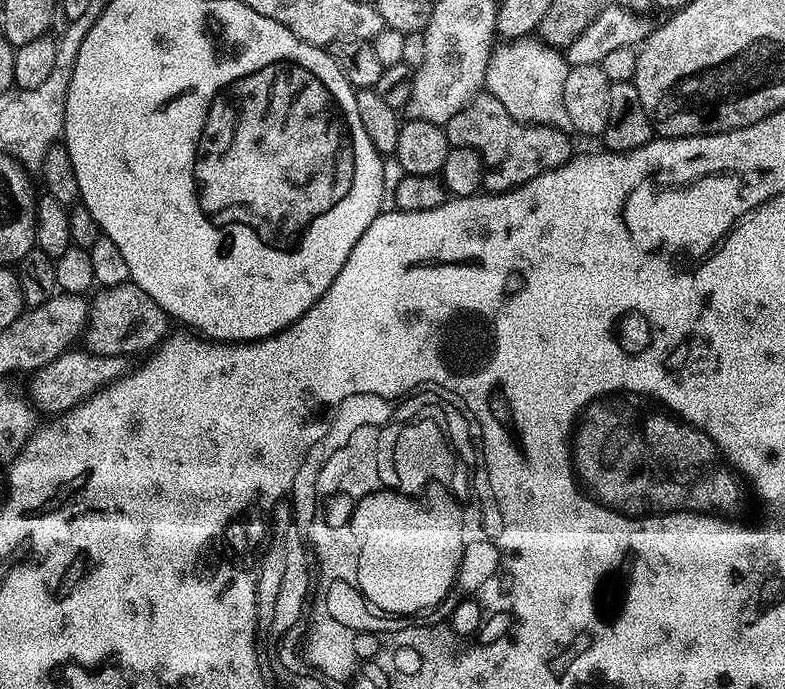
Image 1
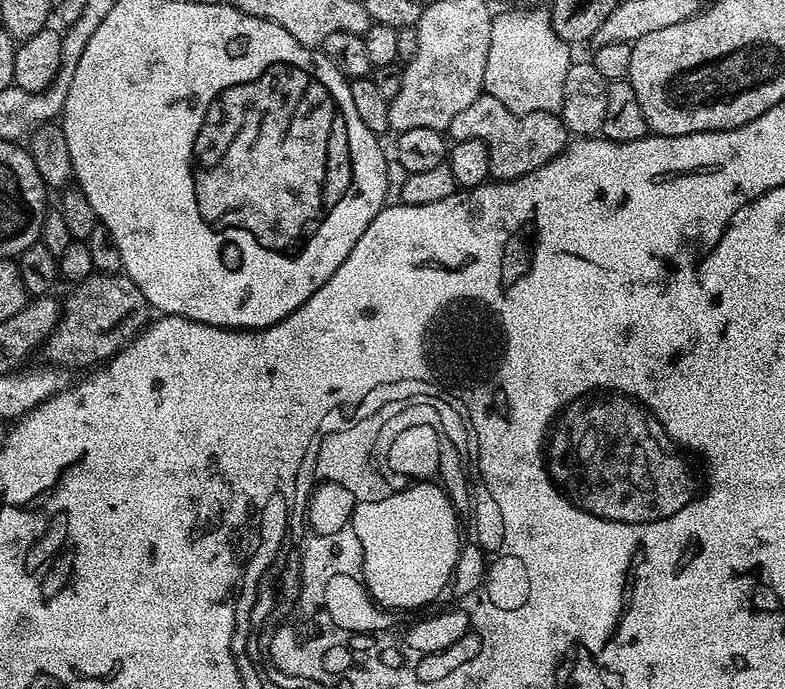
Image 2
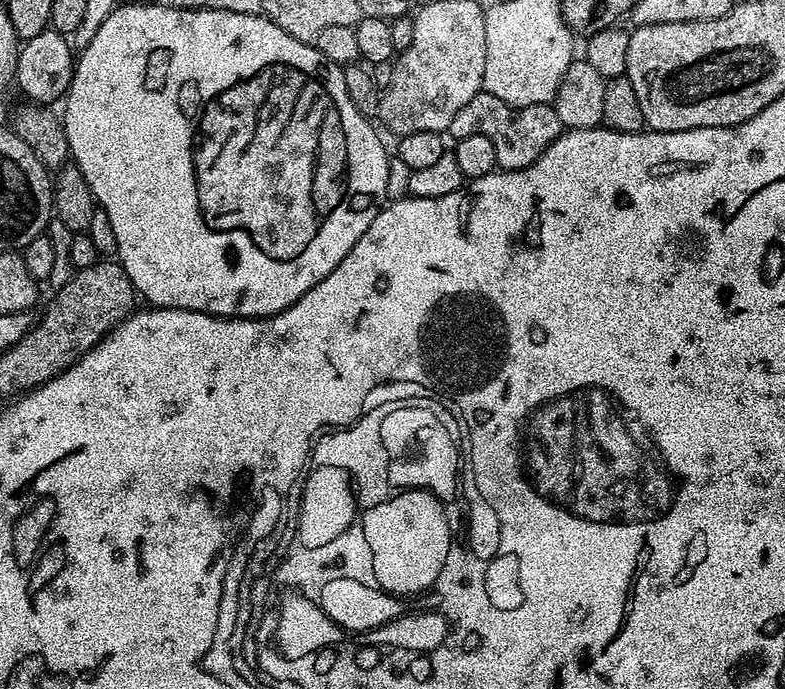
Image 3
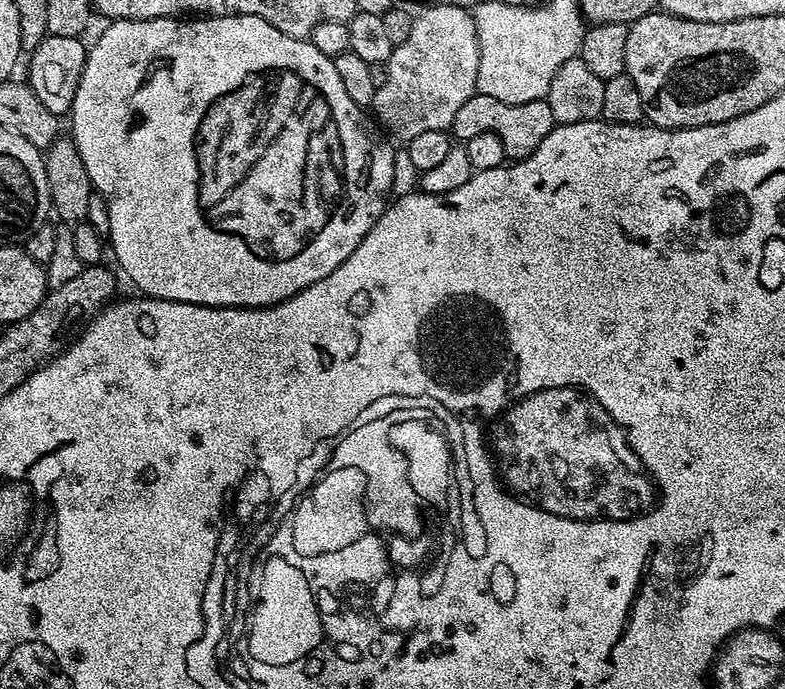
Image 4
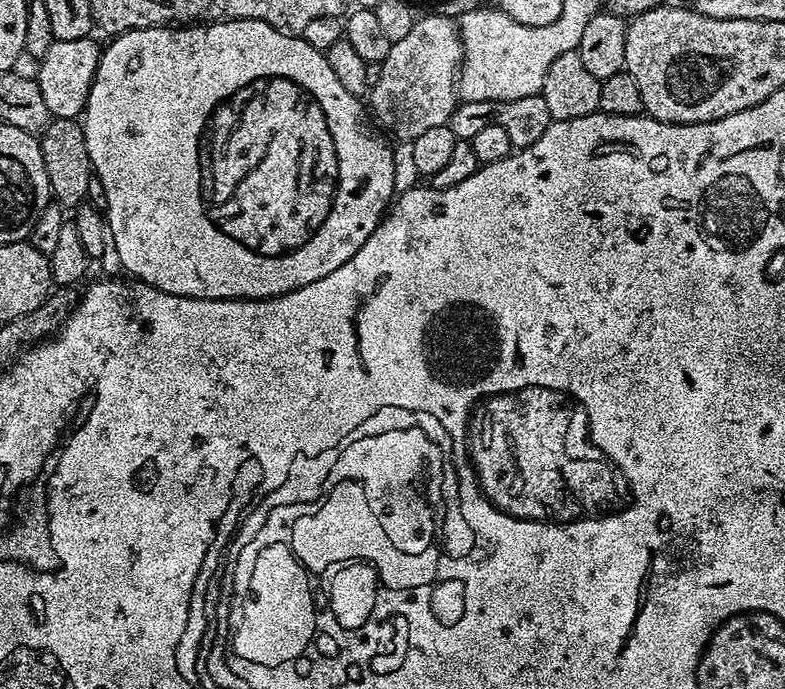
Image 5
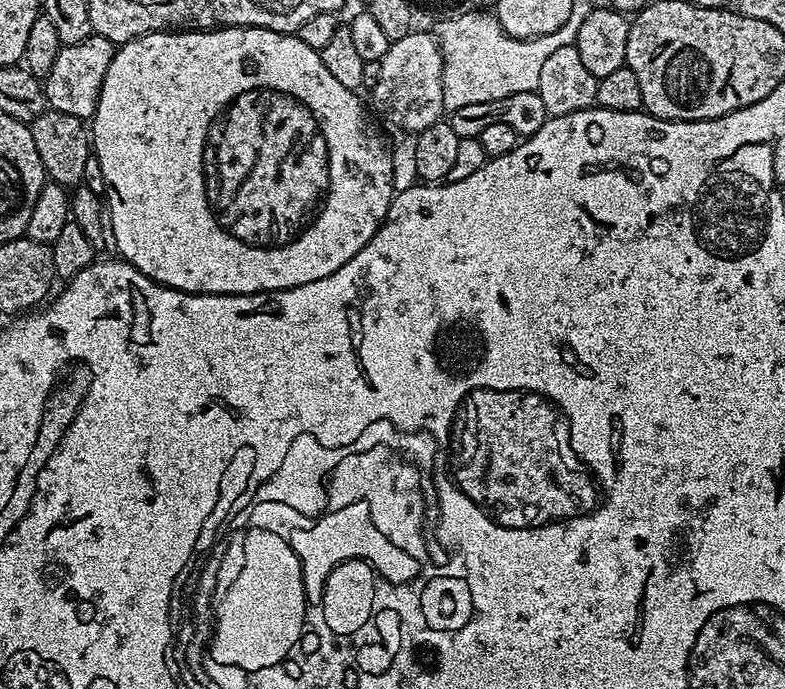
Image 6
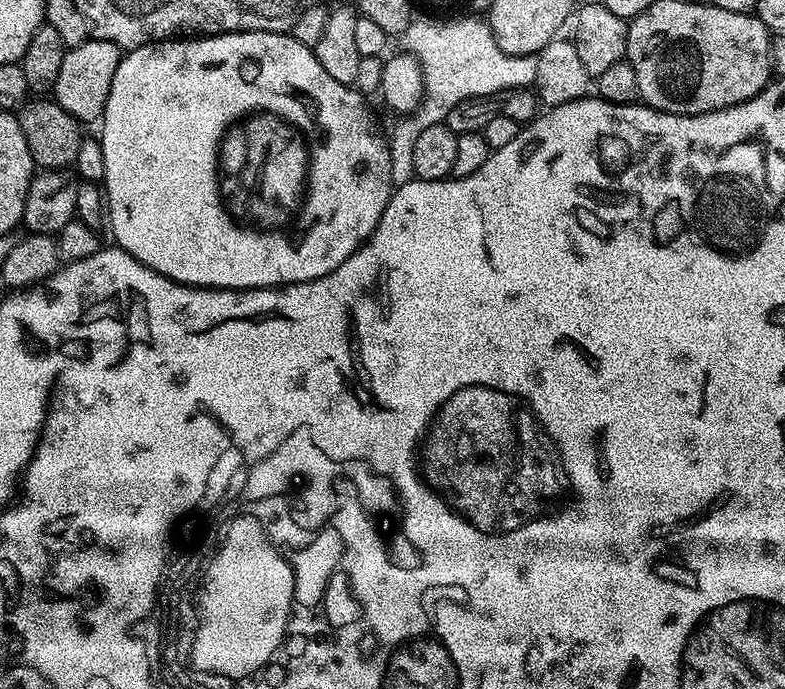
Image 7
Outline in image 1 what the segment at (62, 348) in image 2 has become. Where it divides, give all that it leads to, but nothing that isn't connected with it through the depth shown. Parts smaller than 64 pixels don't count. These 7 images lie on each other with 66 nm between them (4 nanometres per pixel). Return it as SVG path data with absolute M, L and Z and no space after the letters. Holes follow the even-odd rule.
M131 282L122 286L100 288L97 296L88 304L88 321L82 332L83 347L99 356L122 356L131 358L141 352L147 354L169 335L168 313L146 294L137 284Z

